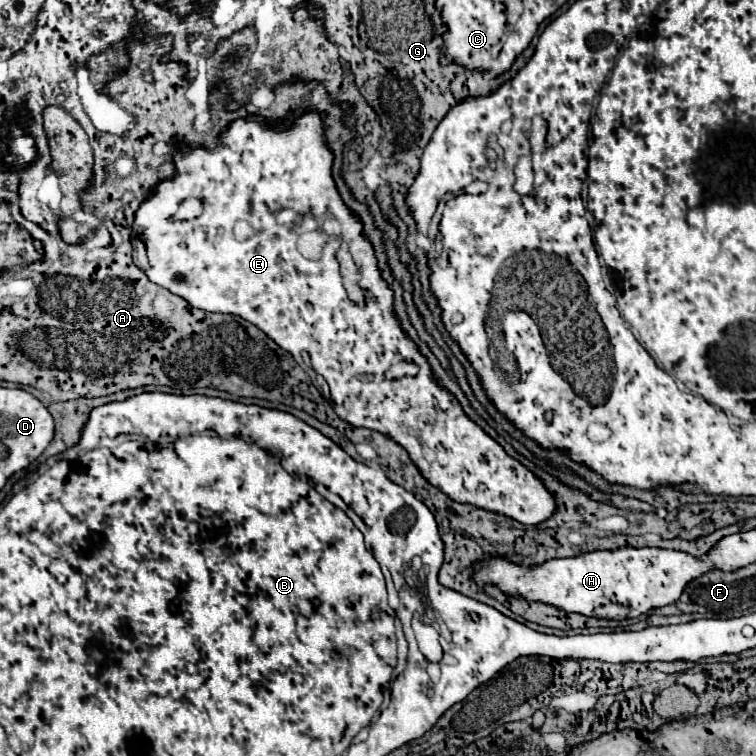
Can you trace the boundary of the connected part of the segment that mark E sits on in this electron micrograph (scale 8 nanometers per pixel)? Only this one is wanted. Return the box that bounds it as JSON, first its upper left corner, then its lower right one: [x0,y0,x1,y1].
[135,113,555,525]

